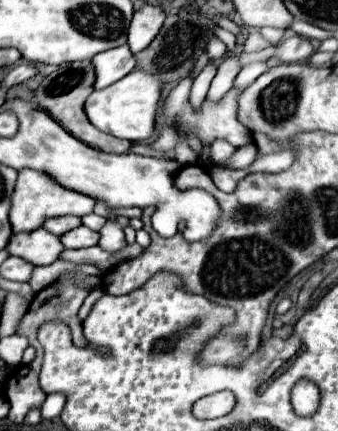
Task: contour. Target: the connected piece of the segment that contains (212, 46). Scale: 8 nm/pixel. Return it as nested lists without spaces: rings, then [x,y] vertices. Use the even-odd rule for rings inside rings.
[[[210,37],[208,43],[206,43],[206,51],[208,51],[210,59],[218,61],[218,59],[222,59],[226,55],[226,45],[218,37]]]

